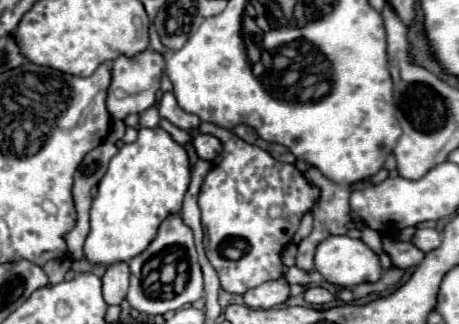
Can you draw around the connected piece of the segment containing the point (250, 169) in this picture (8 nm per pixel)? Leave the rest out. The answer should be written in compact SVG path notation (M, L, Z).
M200 123L198 131L216 135L222 141L222 161L206 175L198 197L198 205L202 211L202 227L206 233L206 255L212 267L218 271L220 287L228 293L244 295L244 291L258 287L264 281L278 279L282 275L282 251L292 241L302 215L306 211L312 211L312 205L316 203L320 191L312 183L308 183L296 167L276 161L264 149L242 141L238 135L224 127Z

